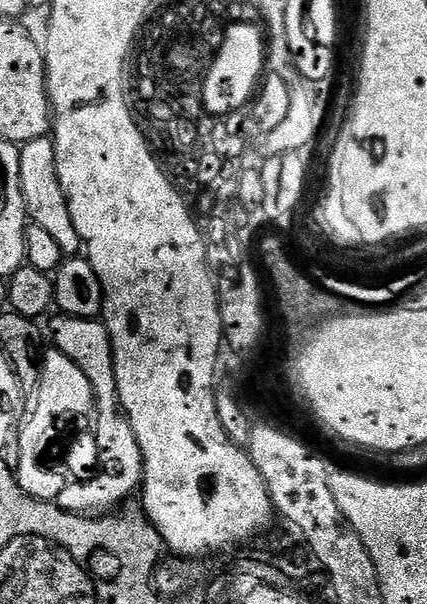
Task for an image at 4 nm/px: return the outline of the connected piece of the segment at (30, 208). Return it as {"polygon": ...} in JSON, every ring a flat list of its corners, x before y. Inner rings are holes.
{"polygon":[[49,136,32,140,20,145,19,158,21,189,25,199,25,210,28,219,33,224,43,226,55,242,59,242,59,250,66,257,73,258,82,251,83,245,79,234,75,230,75,222,71,222,71,210,67,206,67,194,63,194,63,186,59,182,57,162,55,160,55,146]]}

